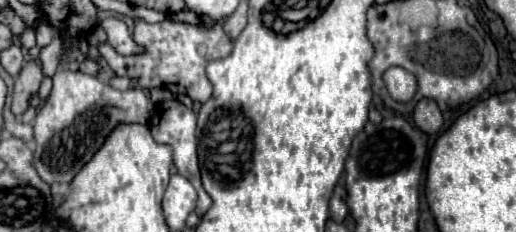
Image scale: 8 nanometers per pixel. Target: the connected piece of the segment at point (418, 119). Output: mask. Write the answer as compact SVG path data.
M420 100L414 110L414 122L416 126L426 134L436 134L442 128L442 112L438 110L434 100Z

